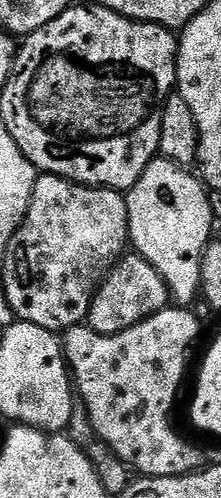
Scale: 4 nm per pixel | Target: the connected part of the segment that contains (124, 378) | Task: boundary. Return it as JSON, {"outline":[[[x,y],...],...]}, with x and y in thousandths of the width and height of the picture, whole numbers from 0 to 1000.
{"outline":[[[765,612],[552,669],[452,673],[407,655],[285,667],[290,719],[308,723],[353,801],[398,819],[434,873],[602,948],[729,962],[910,944],[905,906],[778,859],[760,839],[851,737],[851,703],[905,673],[882,622]]]}

